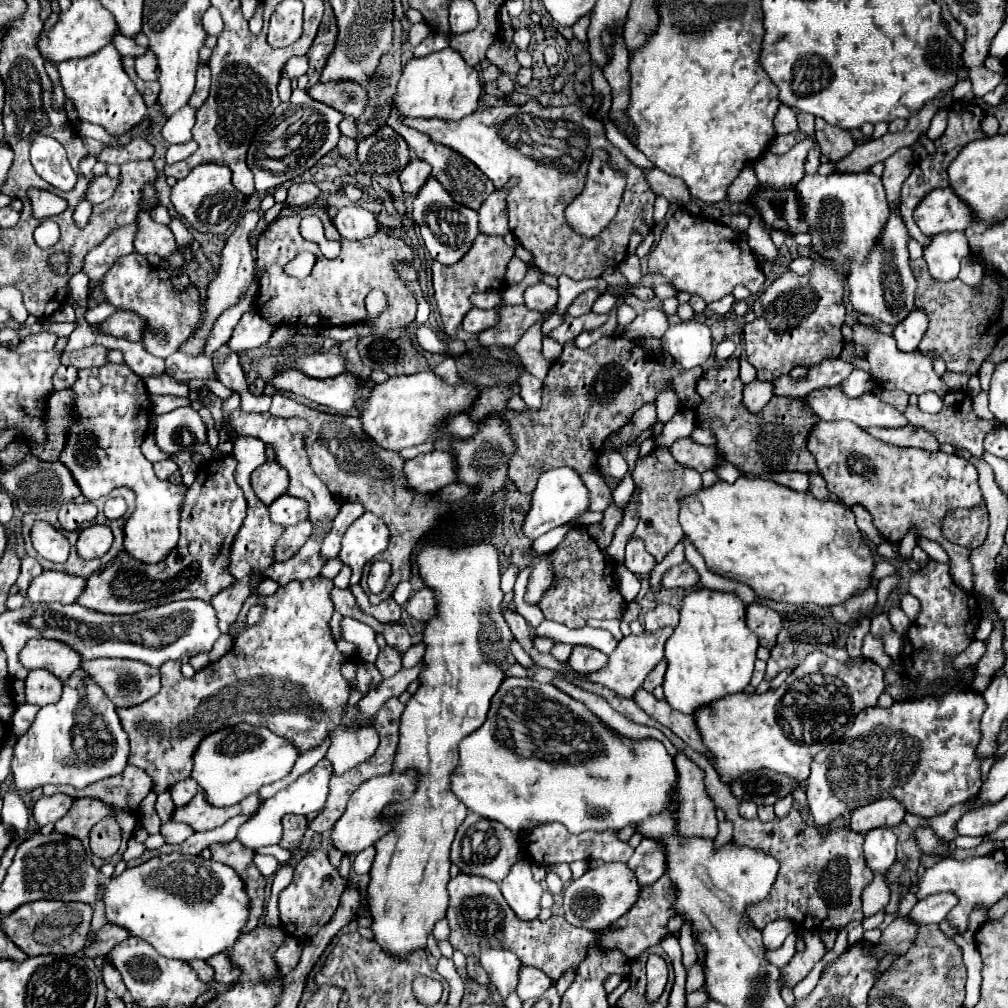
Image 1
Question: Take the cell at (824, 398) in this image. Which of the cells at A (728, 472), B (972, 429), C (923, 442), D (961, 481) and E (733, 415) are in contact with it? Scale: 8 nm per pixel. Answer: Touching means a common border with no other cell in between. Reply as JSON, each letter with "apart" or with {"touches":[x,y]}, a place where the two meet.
{"A":"apart","B":{"touches":[905,418]},"C":{"touches":[886,427]},"D":{"touches":[843,419]},"E":{"touches":[808,409]}}

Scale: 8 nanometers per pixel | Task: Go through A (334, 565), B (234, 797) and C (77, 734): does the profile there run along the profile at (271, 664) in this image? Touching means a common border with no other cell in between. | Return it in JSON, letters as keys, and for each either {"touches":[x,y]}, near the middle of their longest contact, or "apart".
{"A":{"touches":[324,577]},"B":{"touches":[234,725]},"C":{"touches":[127,734]}}

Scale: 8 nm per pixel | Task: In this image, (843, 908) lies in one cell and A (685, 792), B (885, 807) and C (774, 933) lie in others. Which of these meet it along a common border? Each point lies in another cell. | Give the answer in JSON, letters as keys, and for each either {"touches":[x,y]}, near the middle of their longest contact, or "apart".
{"A":{"touches":[702,774]},"B":{"touches":[854,831]},"C":{"touches":[780,919]}}

